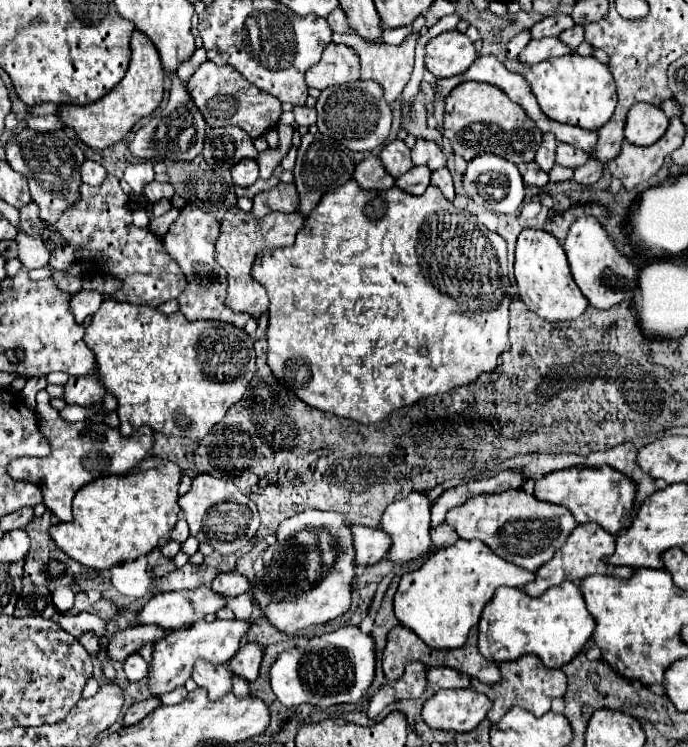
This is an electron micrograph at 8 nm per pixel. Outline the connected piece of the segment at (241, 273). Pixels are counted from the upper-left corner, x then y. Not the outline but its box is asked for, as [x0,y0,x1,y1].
[215,205,307,317]

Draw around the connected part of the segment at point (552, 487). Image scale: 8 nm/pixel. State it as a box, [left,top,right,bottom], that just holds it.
[535,465,637,535]

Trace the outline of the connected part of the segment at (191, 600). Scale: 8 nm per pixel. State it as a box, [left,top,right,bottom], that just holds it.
[135,585,227,633]

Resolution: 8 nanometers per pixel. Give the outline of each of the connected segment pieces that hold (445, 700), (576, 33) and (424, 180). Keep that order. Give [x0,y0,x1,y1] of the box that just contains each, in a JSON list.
[[423,689,491,731],[559,25,583,51],[395,167,431,195]]

